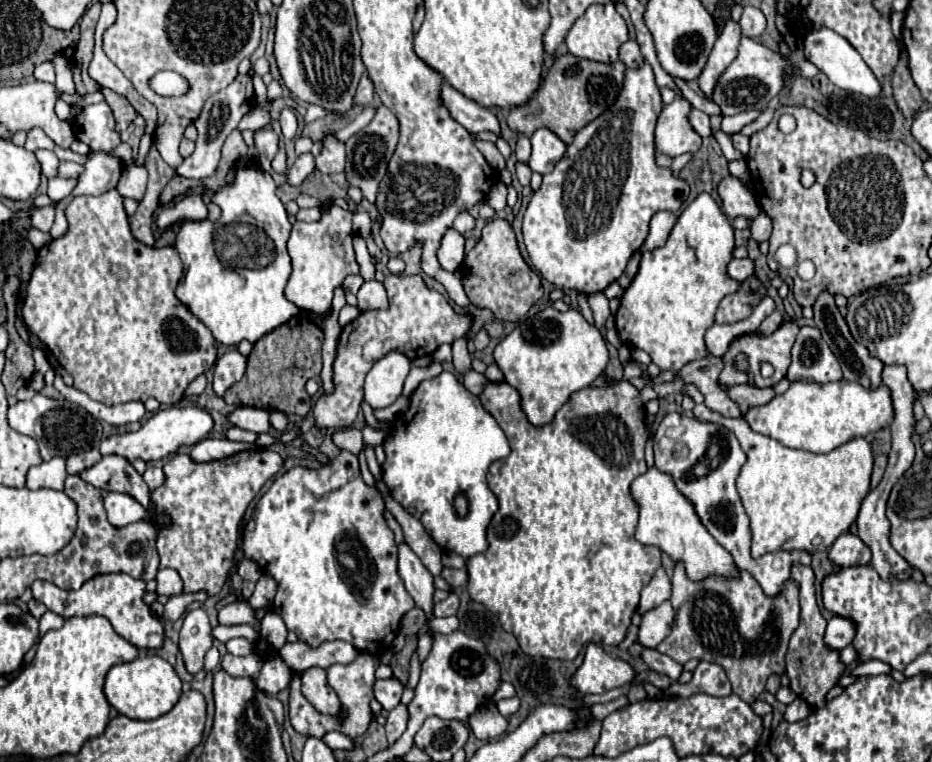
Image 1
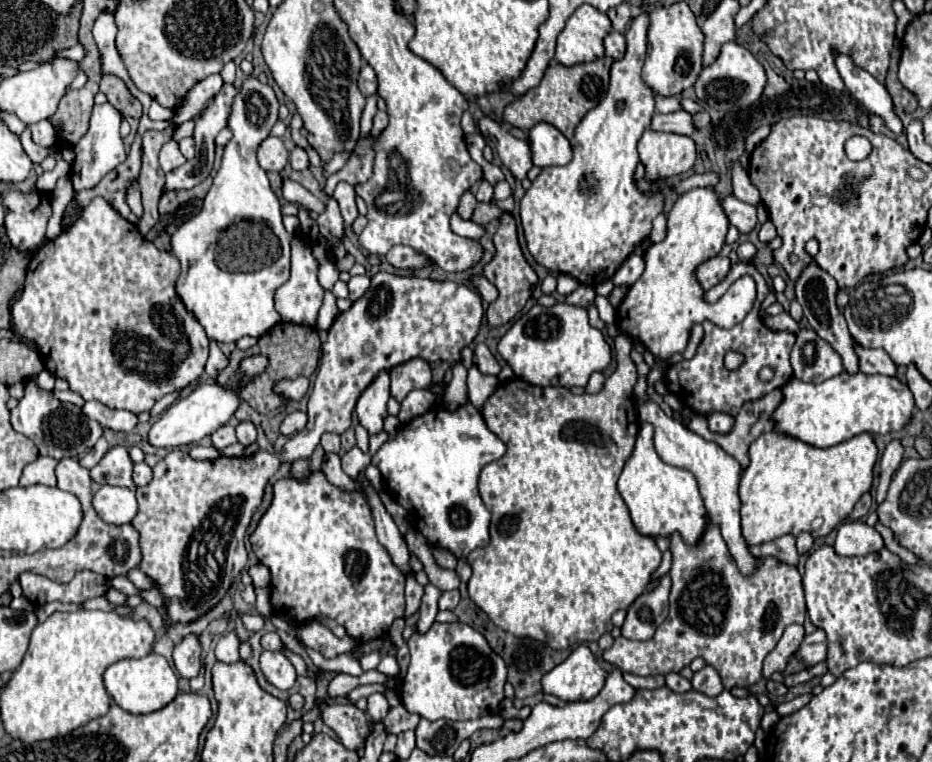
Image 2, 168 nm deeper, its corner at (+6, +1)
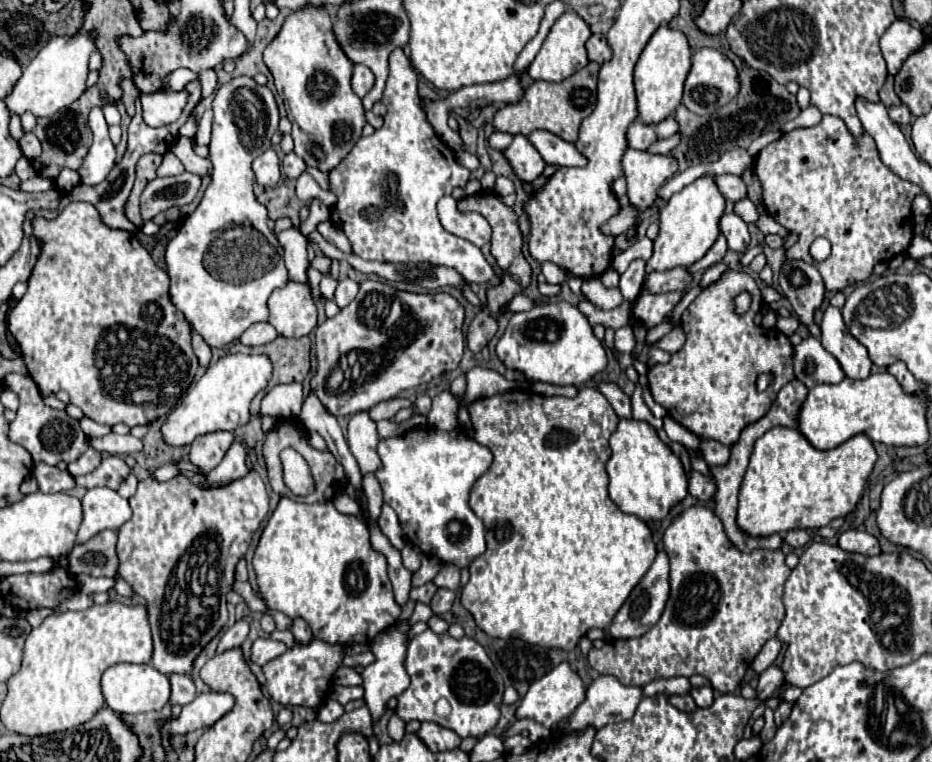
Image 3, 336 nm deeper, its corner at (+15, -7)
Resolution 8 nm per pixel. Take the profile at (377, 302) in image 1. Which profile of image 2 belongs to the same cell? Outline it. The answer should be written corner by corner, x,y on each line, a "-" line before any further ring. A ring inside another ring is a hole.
352,276
350,282
348,282
348,288
350,288
350,300
358,300
360,296
364,296
364,292
368,290
370,286
370,278
368,276

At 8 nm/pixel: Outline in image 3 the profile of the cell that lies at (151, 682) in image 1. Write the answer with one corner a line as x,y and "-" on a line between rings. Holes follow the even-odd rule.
115,664
105,670
101,678
101,690
111,710
119,714
141,714
161,710
169,702
169,678
151,664

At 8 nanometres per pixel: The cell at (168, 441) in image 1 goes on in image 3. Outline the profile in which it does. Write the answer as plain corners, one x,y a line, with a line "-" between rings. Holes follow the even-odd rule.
229,354
229,356
219,358
219,362
211,364
207,368
207,372
201,376
201,380
193,388
189,388
185,392
185,396
177,402
177,406
169,412
167,420
161,426
161,436
163,436
165,444
169,444
173,448
181,448
181,446
189,446
197,436
219,432
219,430
233,432
235,428
247,424
249,422
249,404
255,398
255,394
267,386
269,378
271,378
271,362
263,354

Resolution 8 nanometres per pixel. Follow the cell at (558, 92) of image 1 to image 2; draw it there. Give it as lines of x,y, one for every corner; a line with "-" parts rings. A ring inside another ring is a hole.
602,56
594,62
576,64
576,66
562,66
552,62
546,68
544,78
536,88
532,88
528,94
516,98
512,104
506,106
504,122
520,130
530,130
538,122
548,122
554,124
570,140
584,114
592,110
602,100
602,96
606,96
610,82
610,66
612,66
610,56

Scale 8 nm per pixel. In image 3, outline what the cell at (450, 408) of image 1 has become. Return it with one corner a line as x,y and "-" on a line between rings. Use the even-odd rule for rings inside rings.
415,428
405,432
403,436
381,440
377,452
383,466
375,472
375,476
383,488
385,504
395,510
409,544
417,546
425,556
433,556
445,564
455,564
457,568
467,568
473,558
485,552
485,526
483,520
469,508
469,492
473,482
481,474
485,474
493,462
489,448
477,444
457,428
451,432
437,428

